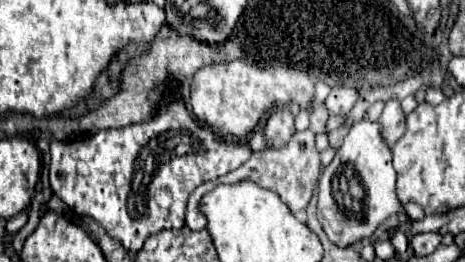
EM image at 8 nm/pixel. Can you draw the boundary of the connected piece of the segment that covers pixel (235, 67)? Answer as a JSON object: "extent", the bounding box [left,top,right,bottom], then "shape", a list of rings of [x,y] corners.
{"extent":[191,60,315,138],"shape":[[[245,60],[203,66],[191,84],[191,106],[195,116],[217,134],[245,138],[271,106],[297,102],[301,108],[313,96],[315,80],[293,68],[257,68]]]}

